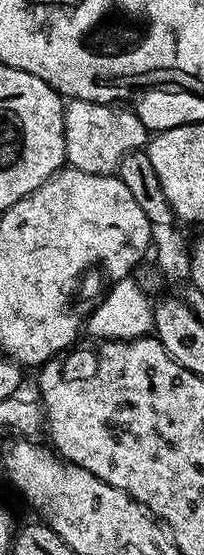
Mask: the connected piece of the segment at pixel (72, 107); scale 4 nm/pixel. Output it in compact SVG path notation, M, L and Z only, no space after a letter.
M76 98L66 103L63 123L65 124L66 165L81 172L115 174L125 155L134 150L144 149L149 141L147 126L141 124L134 109L123 104L86 102Z

